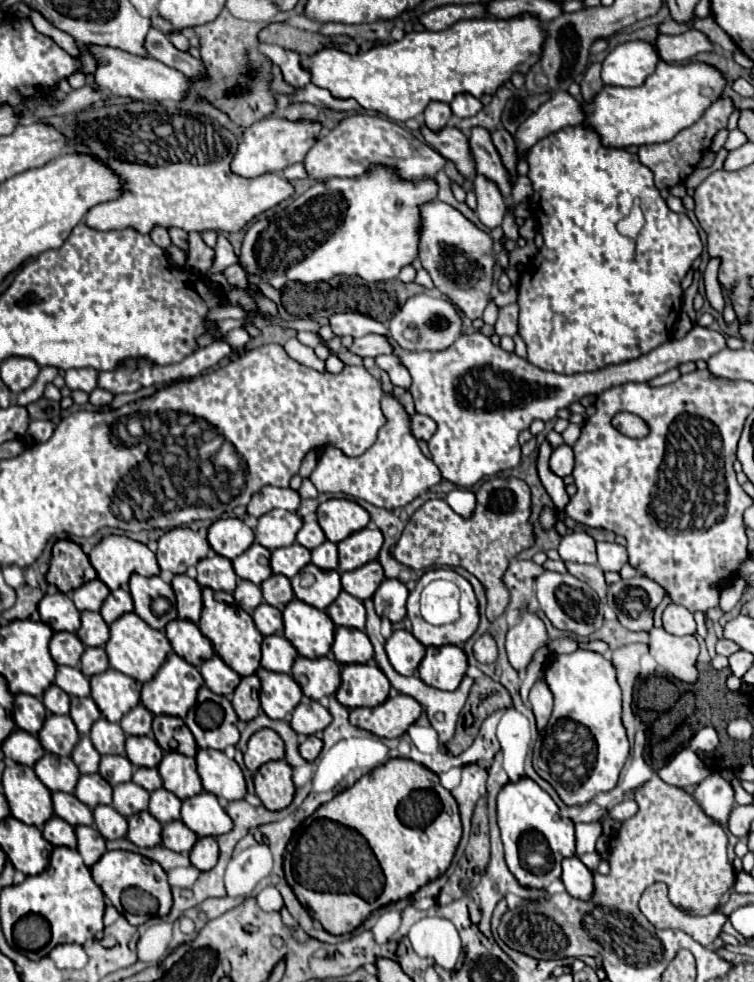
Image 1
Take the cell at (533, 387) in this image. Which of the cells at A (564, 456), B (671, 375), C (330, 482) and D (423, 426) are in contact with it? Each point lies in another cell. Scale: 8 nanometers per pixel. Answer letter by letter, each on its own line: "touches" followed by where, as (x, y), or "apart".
A: apart
B: touches (662, 373)
C: touches (437, 467)
D: touches (432, 419)

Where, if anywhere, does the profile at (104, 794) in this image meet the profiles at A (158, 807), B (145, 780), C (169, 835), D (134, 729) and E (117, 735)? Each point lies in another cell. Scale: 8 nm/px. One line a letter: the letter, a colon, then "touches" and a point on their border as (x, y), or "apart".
A: apart
B: apart
C: apart
D: apart
E: apart

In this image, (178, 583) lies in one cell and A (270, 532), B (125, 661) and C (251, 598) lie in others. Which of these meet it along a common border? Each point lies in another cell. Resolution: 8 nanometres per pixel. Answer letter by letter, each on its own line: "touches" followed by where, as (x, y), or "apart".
A: apart
B: apart
C: apart

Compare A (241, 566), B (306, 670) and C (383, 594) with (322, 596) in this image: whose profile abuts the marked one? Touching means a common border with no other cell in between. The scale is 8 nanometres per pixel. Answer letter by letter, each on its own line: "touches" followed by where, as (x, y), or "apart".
A: apart
B: apart
C: apart

